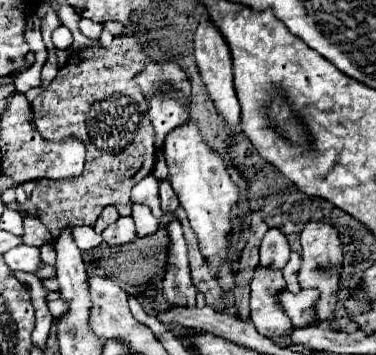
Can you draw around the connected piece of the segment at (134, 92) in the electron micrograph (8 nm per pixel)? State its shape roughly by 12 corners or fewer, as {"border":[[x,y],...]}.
{"border":[[134,35],[72,53],[32,101],[38,131],[74,135],[86,167],[36,179],[52,237],[130,215],[154,169],[154,129],[132,77]]}

